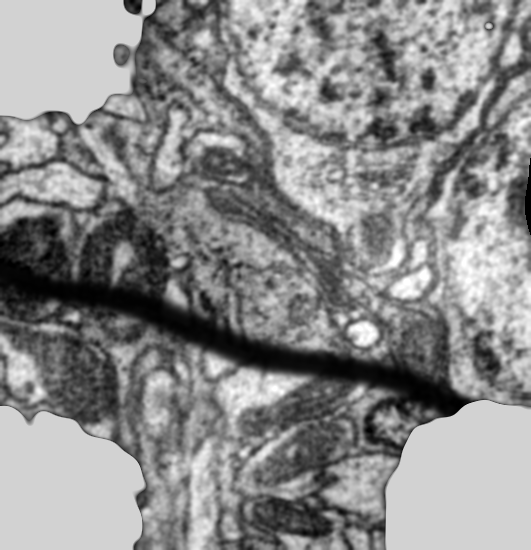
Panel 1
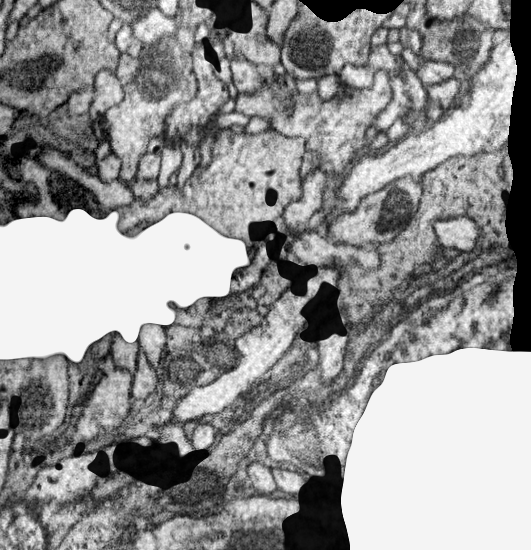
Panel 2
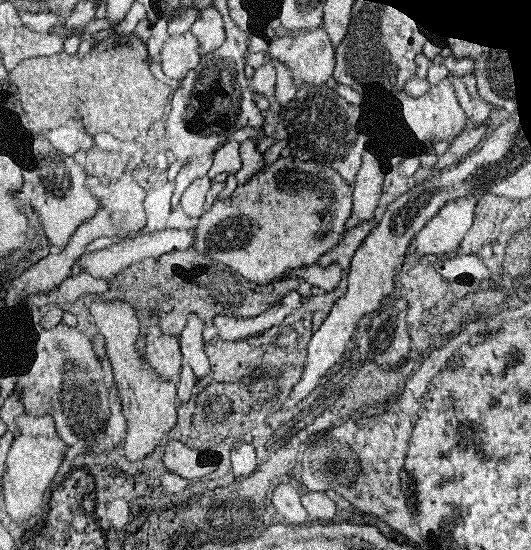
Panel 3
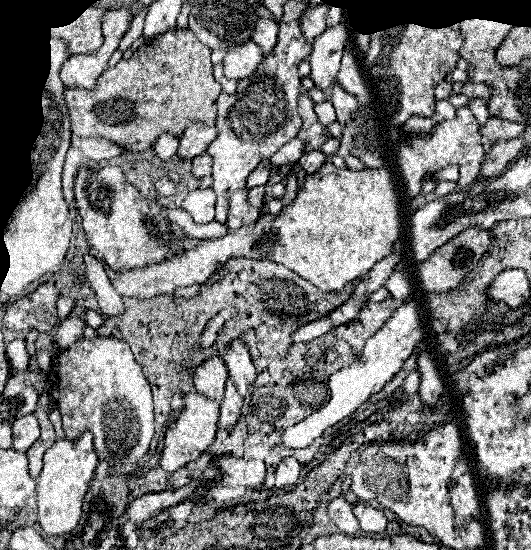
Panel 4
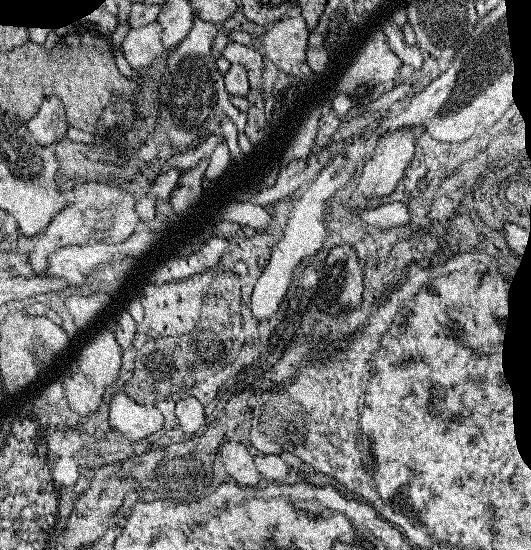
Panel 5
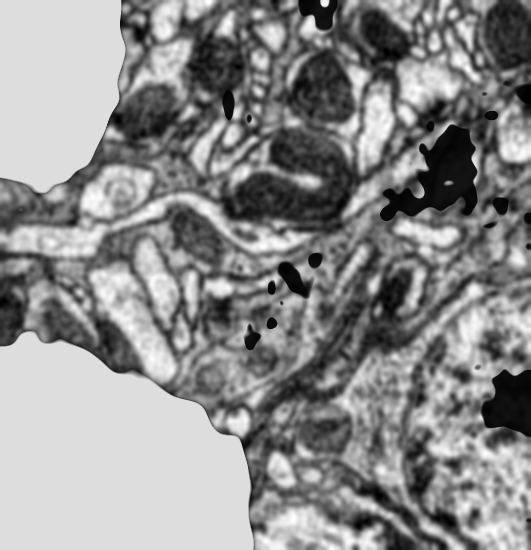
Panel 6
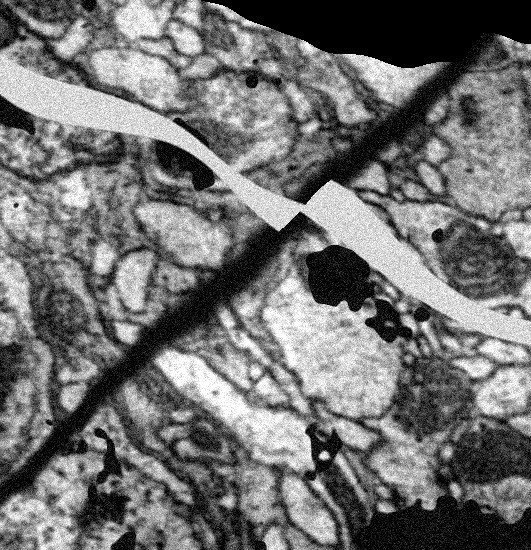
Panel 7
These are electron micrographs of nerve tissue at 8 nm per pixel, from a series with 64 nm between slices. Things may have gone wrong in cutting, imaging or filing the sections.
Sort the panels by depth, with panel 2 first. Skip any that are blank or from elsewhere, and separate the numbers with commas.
2, 4, 7, 3, 5, 6, 1

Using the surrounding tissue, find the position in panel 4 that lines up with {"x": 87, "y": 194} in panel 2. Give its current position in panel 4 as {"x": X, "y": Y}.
{"x": 178, "y": 230}

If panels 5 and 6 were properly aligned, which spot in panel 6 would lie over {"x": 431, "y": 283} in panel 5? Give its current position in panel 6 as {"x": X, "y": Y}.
{"x": 484, "y": 300}

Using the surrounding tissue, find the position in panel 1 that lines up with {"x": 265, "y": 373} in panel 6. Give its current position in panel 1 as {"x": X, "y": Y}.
{"x": 314, "y": 305}

